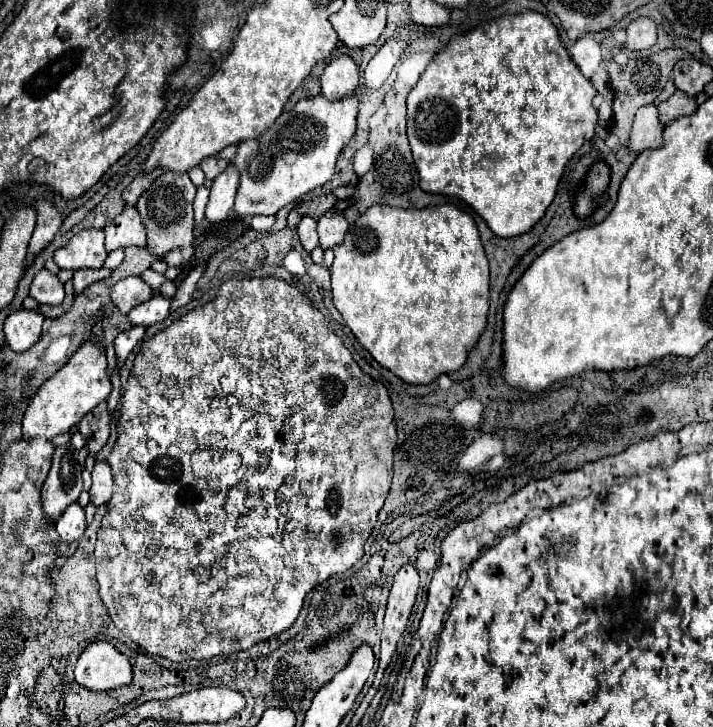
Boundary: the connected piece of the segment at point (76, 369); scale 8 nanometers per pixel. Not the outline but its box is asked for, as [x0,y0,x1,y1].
[22,343,110,441]

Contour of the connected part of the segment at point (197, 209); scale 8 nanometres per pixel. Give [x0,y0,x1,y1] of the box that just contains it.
[194,185,208,223]

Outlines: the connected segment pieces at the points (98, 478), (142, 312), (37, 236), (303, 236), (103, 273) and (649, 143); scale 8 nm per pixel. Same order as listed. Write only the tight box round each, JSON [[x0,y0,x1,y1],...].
[[90,463,112,507],[128,295,170,327],[28,199,64,261],[296,217,318,253],[72,269,110,293],[628,105,664,153]]

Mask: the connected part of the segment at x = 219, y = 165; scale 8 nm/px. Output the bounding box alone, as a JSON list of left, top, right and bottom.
[200,157,228,179]

